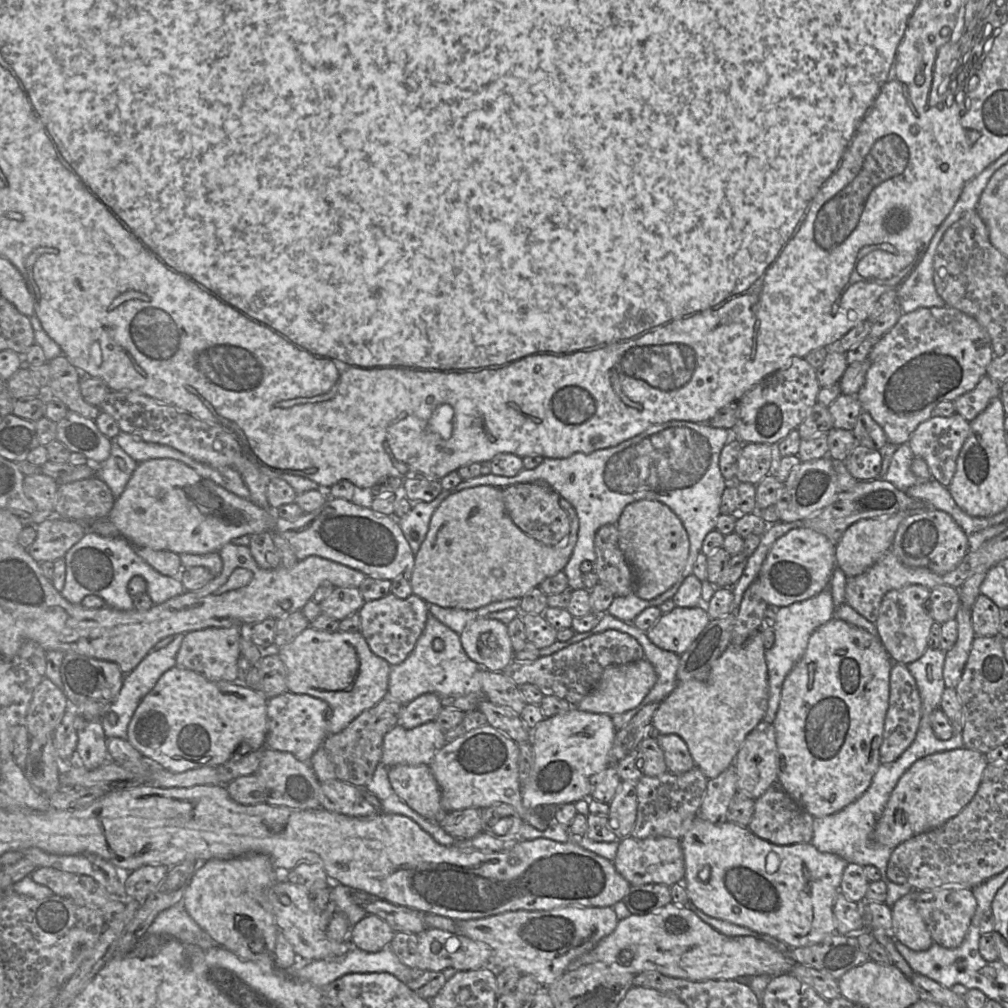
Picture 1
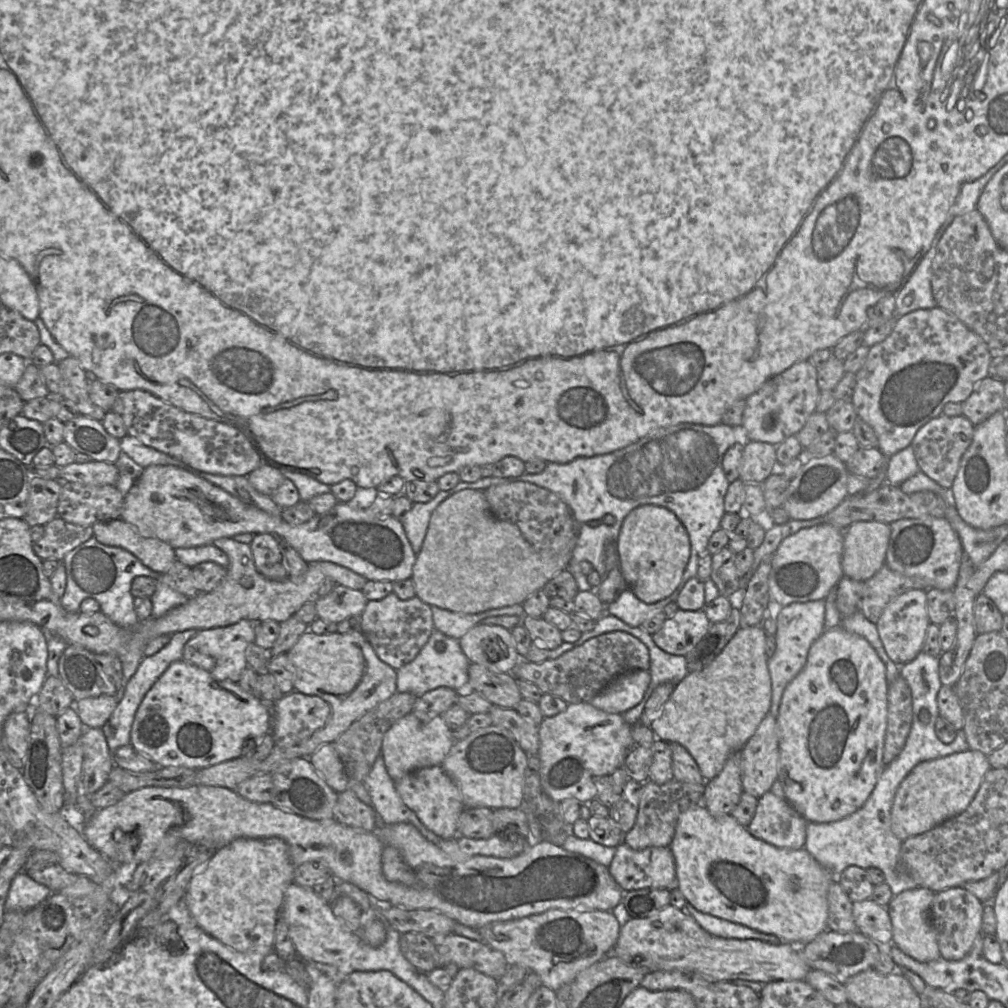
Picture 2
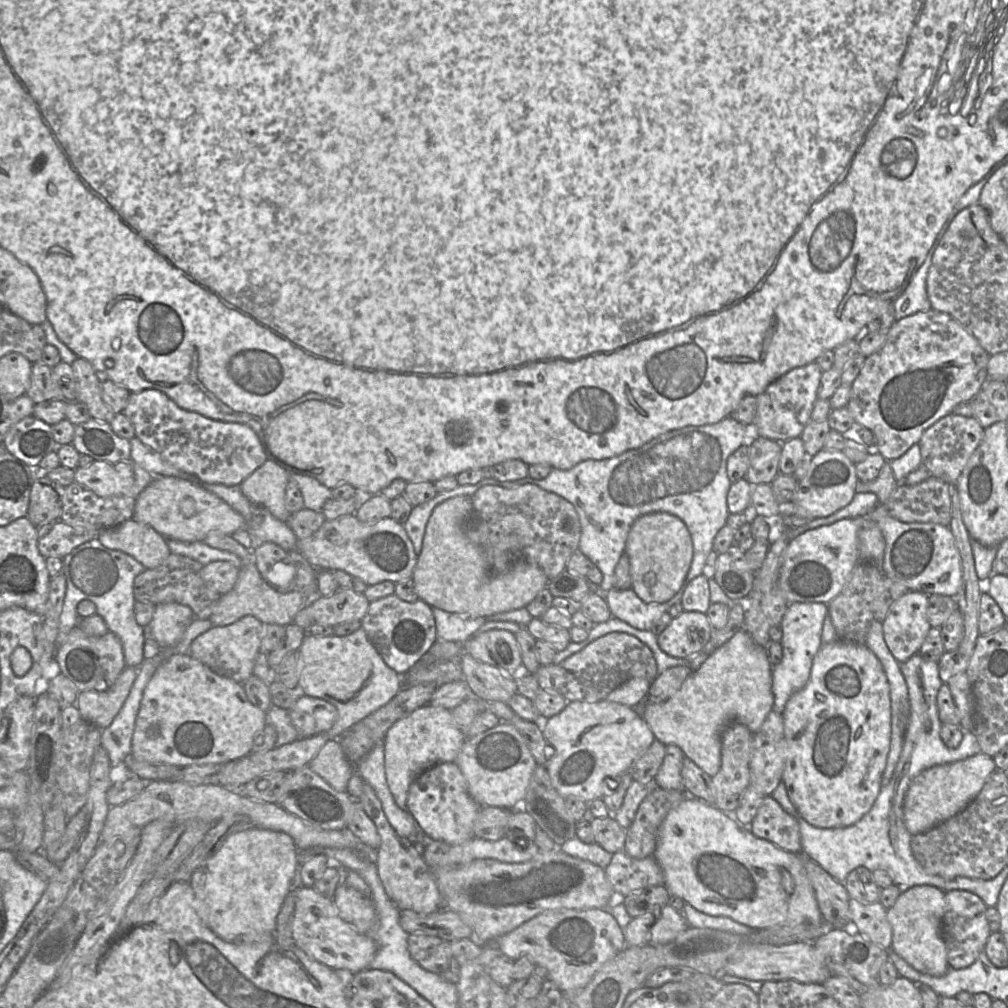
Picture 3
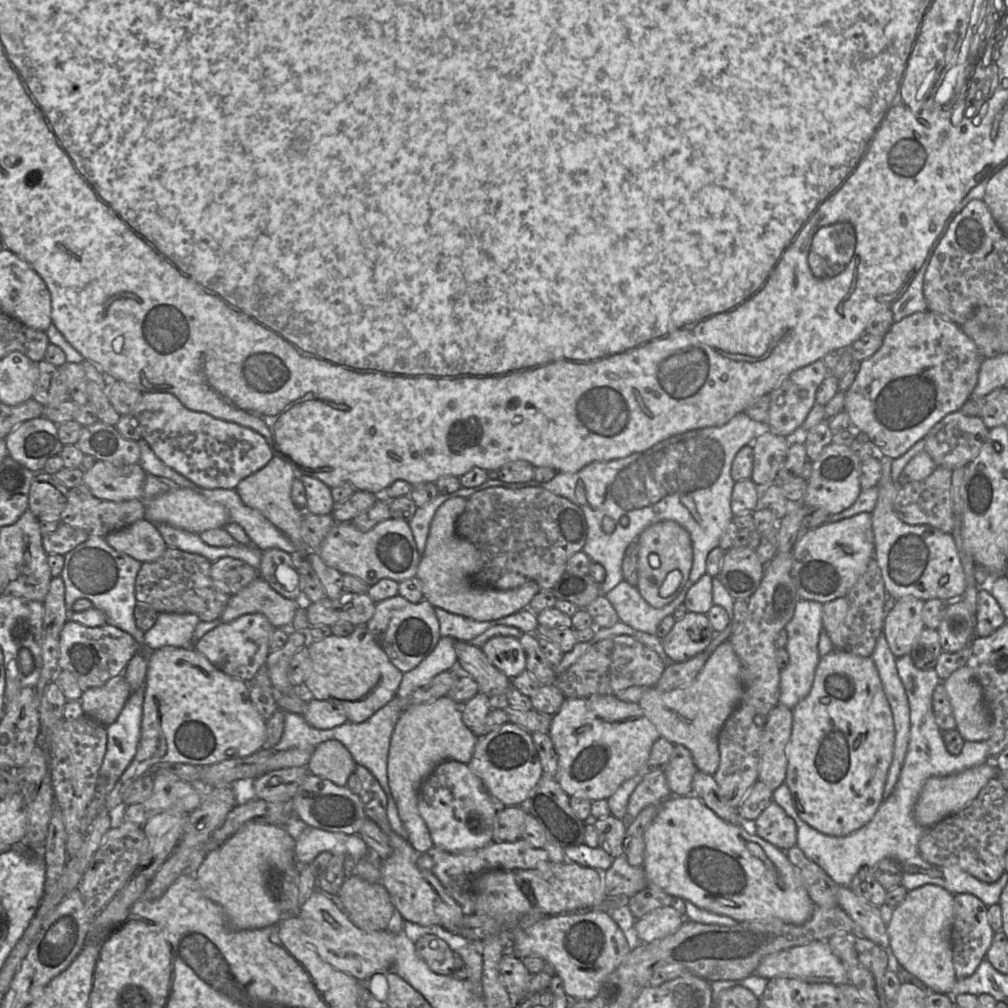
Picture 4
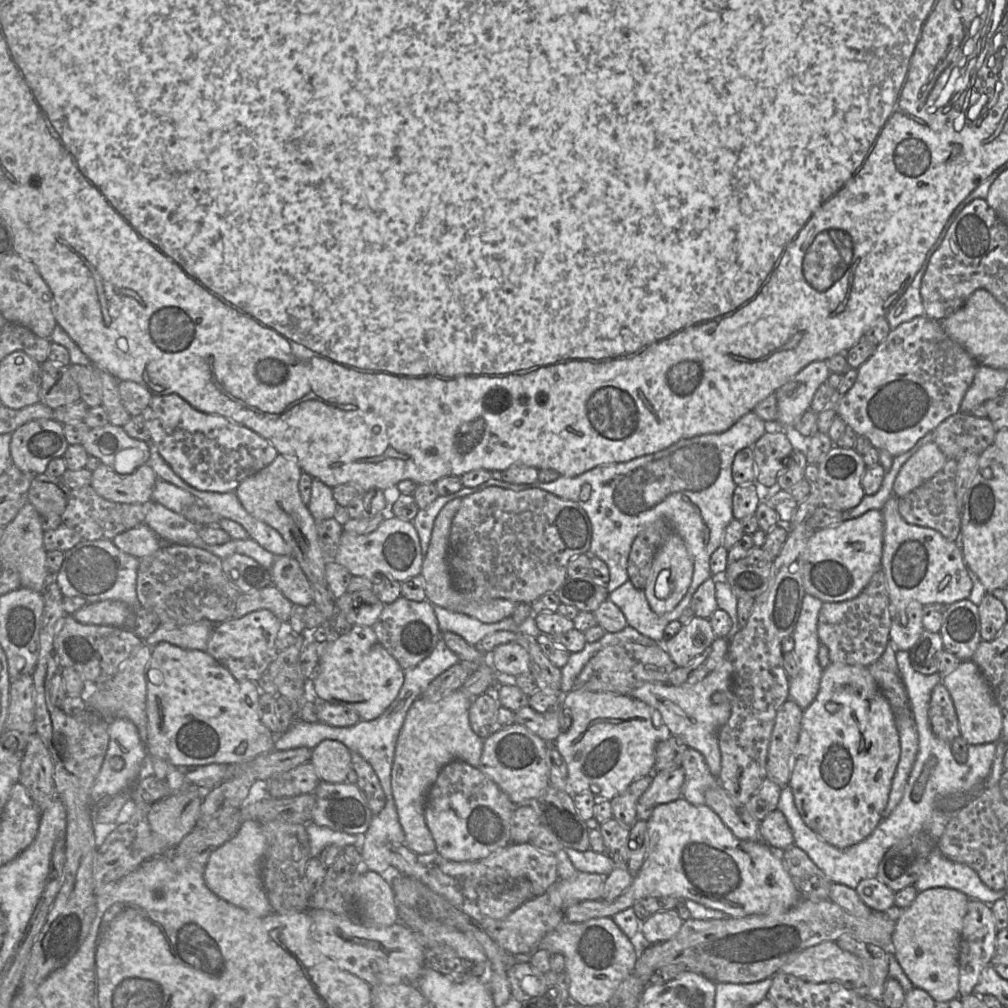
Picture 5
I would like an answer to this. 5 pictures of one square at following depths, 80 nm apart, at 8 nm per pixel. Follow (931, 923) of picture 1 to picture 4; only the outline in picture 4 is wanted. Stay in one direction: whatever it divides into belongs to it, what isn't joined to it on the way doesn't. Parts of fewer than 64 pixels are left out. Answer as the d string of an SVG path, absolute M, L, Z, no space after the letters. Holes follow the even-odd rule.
M954 894L951 947L953 966L957 979L966 978L975 972L981 961L986 958L994 933L989 923L988 906L972 894Z

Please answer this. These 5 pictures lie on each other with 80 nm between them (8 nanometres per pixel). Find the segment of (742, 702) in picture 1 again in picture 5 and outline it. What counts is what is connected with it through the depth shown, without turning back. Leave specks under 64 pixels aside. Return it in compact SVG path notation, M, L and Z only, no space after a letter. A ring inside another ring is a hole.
M725 657L712 672L696 683L672 685L669 683L648 682L634 688L627 695L645 702L657 710L662 717L663 723L668 727L671 736L674 736L687 747L700 752L711 774L718 778L721 771L718 733L731 715L732 673L732 663L728 657ZM716 692L725 694L726 700L720 704L714 704L711 697Z

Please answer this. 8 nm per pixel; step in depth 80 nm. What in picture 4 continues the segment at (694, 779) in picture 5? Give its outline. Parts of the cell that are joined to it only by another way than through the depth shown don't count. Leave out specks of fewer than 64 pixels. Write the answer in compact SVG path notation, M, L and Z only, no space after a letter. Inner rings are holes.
M674 745L672 756L664 770L671 795L692 794L692 780L697 770L690 751L682 745Z

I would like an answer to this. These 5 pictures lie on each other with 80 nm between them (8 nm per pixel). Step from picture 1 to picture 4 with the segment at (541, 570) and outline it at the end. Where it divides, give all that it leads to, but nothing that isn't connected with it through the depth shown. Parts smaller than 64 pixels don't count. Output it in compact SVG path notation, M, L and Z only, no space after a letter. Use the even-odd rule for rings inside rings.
M454 497L442 503L430 523L423 554L420 556L416 577L421 581L423 600L433 607L462 615L476 621L490 621L503 618L528 608L540 588L535 581L528 581L510 590L498 590L473 583L481 570L481 552L470 541L457 535L455 524L464 511L467 499Z

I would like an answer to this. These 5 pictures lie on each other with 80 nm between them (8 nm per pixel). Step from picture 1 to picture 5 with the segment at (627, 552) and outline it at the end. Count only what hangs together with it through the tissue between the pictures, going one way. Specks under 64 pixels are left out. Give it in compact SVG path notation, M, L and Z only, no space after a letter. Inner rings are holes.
M677 532L668 534L654 557L650 576L643 588L651 609L658 615L671 611L683 598L692 580L693 562Z

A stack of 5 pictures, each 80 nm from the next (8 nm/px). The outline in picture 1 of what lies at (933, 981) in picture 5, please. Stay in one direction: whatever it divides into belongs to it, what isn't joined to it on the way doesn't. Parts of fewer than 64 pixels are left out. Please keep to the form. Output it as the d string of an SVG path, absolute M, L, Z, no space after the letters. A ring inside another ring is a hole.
M912 890L899 898L892 909L891 934L895 940L902 942L914 951L924 951L933 944L932 936L916 905Z

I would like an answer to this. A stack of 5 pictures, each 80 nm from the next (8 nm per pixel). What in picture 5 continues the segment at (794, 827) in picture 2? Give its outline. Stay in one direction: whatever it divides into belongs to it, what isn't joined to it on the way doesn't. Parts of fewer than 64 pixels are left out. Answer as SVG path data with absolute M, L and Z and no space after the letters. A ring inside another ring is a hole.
M778 809L759 822L759 835L761 840L775 851L783 851L794 843L792 830Z

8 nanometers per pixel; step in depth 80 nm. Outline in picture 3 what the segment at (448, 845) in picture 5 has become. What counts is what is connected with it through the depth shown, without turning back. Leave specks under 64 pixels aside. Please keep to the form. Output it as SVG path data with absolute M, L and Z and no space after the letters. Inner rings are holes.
M455 762L435 764L423 770L411 783L407 810L423 833L432 840L461 844L474 836L473 827L480 805L471 797L467 781Z

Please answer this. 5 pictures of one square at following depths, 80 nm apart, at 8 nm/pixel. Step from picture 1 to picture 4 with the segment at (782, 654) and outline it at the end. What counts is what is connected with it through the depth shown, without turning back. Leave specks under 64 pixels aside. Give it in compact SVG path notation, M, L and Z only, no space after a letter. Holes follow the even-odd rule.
M799 599L792 619L785 626L788 635L786 650L789 664L780 671L779 704L792 709L810 692L817 665L820 660L819 638L822 626L823 603L816 600Z

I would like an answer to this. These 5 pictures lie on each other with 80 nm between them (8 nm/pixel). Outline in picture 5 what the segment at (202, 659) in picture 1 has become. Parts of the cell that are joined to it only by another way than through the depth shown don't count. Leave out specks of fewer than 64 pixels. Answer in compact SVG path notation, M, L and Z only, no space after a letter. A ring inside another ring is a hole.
M256 610L219 623L209 637L206 652L225 666L235 678L257 682L277 656L275 642L284 629L285 624L271 611Z

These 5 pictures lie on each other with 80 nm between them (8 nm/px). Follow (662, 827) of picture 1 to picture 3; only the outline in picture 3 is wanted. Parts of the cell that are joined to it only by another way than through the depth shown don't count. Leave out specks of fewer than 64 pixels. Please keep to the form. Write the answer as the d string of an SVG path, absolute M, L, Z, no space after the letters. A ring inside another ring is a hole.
M656 788L640 803L635 818L625 830L624 851L631 857L652 856L658 830L668 812L688 796L685 790Z

